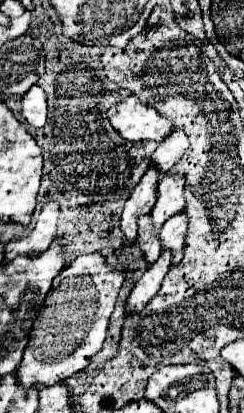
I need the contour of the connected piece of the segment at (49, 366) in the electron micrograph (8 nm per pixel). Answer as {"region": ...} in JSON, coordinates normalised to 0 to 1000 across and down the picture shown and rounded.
{"region":[[[98,857],[66,906],[90,935],[213,935],[344,896],[361,881],[369,867],[328,867],[328,877],[295,877],[295,867],[262,867],[262,877],[131,877],[131,857]]]}

